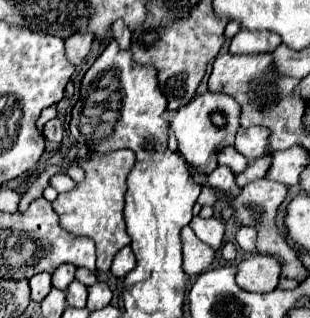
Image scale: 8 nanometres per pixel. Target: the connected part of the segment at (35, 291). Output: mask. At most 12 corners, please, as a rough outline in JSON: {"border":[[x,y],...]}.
{"border":[[51,274],[29,280],[31,300],[41,302],[51,290]]}

